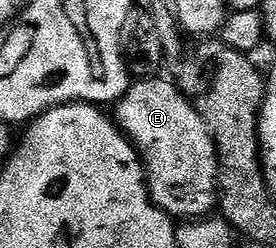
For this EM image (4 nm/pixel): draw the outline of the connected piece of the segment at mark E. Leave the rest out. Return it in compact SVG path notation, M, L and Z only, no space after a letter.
M141 78L130 83L129 89L116 101L115 119L118 128L129 137L141 163L145 165L145 183L149 186L149 197L168 216L181 222L192 222L208 217L218 207L217 144L209 133L207 122L193 108L193 103L173 83L172 79Z

